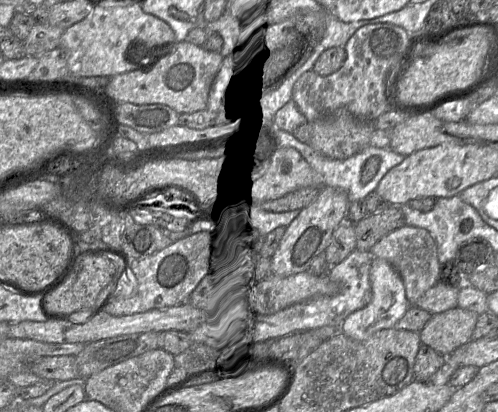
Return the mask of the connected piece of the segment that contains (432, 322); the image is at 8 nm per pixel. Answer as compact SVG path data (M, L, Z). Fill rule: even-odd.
M458 307L432 315L420 333L421 344L449 356L471 340L479 314Z

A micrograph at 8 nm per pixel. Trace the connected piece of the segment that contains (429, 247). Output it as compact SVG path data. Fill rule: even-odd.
M404 225L381 238L370 250L374 258L390 263L400 275L411 305L431 287L440 281L442 265L437 255L437 245L433 236L424 228Z

